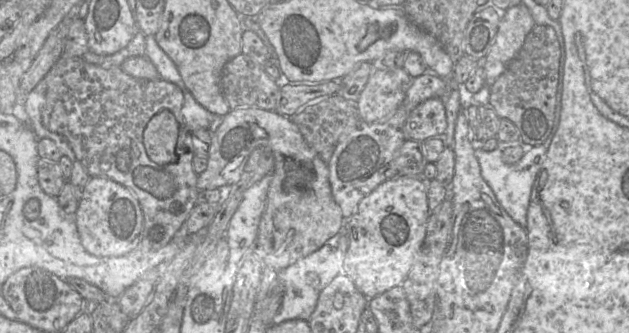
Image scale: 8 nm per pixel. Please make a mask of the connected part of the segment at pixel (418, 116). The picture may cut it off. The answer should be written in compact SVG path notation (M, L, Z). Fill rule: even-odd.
M429 98L410 111L404 124L404 139L423 142L442 136L447 129L446 110L440 98Z

